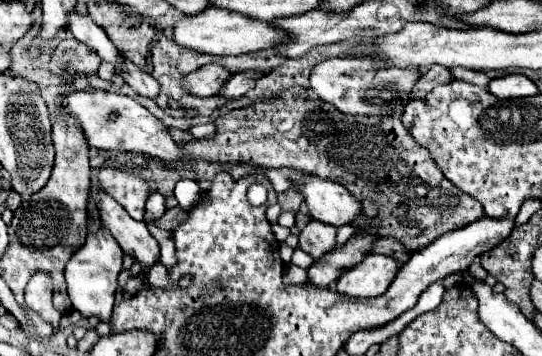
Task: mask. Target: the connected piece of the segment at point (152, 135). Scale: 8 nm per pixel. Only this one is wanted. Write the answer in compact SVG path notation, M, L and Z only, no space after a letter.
M75 91L65 95L65 109L81 123L83 133L91 147L121 153L145 153L161 161L175 161L183 157L183 151L169 135L169 127L163 125L157 117L153 117L143 105L139 105L131 97L117 95L111 91L91 91L91 93Z

